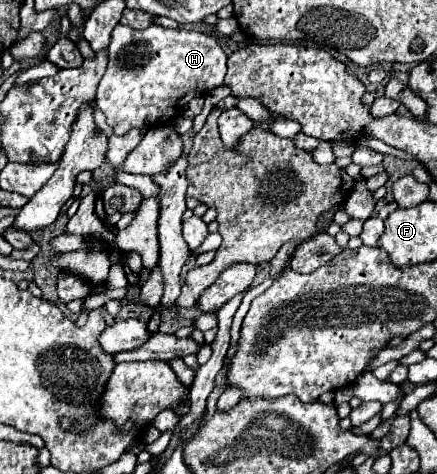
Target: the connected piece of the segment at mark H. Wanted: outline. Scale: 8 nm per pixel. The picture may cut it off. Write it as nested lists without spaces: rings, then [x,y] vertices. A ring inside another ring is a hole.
[[[117,25],[113,29],[113,37],[109,43],[109,65],[105,75],[97,87],[97,107],[105,113],[107,125],[115,135],[125,135],[133,127],[145,125],[165,125],[167,121],[181,115],[183,107],[193,99],[201,97],[207,91],[219,87],[227,73],[227,55],[217,43],[215,37],[197,31],[185,29],[165,29],[159,25],[151,25],[143,31],[131,29],[127,25]]]

